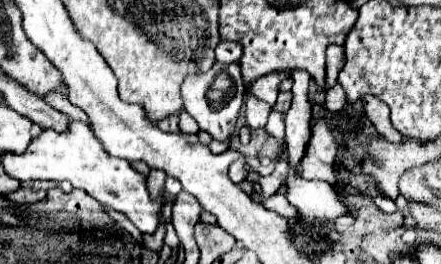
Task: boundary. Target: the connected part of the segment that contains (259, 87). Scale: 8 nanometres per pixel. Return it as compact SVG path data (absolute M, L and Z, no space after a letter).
M274 71L272 75L264 75L264 77L260 77L254 85L252 85L252 93L258 97L258 99L262 99L262 101L266 101L268 105L274 105L276 103L276 97L278 97L278 91L280 91L280 73L278 71Z

